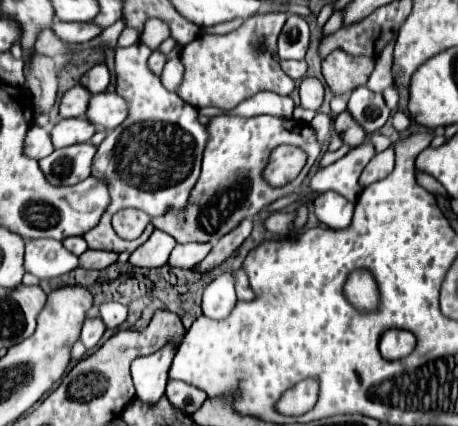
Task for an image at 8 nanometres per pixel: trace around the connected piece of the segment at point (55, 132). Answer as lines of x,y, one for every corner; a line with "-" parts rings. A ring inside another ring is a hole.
67,118
51,130
51,140
55,148
65,148
71,144
89,142
95,132
97,128
87,118

